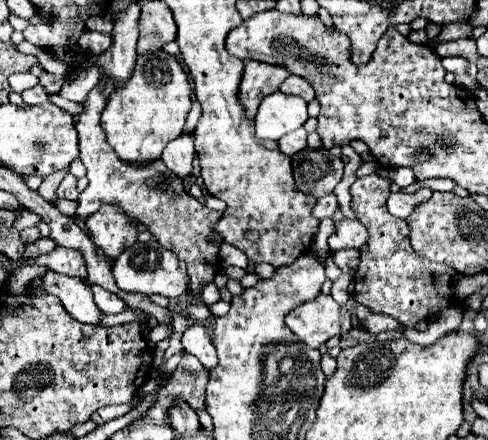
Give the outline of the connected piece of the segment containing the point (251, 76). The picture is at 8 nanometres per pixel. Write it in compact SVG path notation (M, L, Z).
M245 60L245 72L243 72L239 96L241 96L241 102L245 104L249 118L257 114L257 108L267 94L273 94L275 90L279 90L279 86L287 76L291 74L283 66Z

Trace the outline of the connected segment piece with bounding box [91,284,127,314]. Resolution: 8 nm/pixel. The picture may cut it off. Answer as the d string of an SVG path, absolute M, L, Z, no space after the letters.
M95 284L91 286L91 290L93 290L93 296L95 296L95 302L99 304L99 308L105 314L119 314L119 312L123 312L127 308L127 304L121 298L117 298L115 294L111 294L107 290L103 290L103 288L95 286Z

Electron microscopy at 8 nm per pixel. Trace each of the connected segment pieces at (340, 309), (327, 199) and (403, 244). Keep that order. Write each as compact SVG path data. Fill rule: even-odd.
M325 294L291 310L285 324L311 348L319 348L329 338L341 336L353 328L349 310Z
M327 194L323 196L321 200L317 200L315 208L313 208L313 216L323 220L323 218L331 218L333 212L337 210L337 200L335 200L335 194Z
M377 174L357 178L351 186L351 196L353 210L369 232L367 244L361 248L361 264L353 280L355 302L363 304L371 312L389 314L407 328L413 328L417 322L427 320L451 306L455 302L453 282L457 272L413 252L409 244L407 222L387 212L385 200L389 196L389 180L383 180Z

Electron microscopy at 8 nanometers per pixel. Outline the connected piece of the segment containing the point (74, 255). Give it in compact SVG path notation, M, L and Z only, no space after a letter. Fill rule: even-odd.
M55 248L51 254L43 254L39 258L29 258L25 262L49 266L51 270L55 270L59 274L87 278L87 268L83 264L83 256L79 256L79 252L71 252L69 248Z

